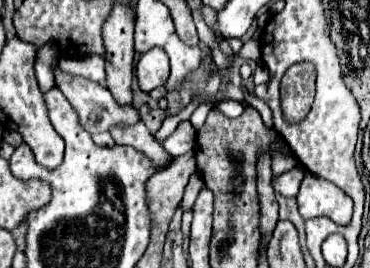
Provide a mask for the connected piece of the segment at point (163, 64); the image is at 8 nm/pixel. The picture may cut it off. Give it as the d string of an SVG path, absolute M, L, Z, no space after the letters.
M151 48L141 54L135 66L137 82L143 92L151 92L157 86L163 86L169 76L169 58L161 48Z

